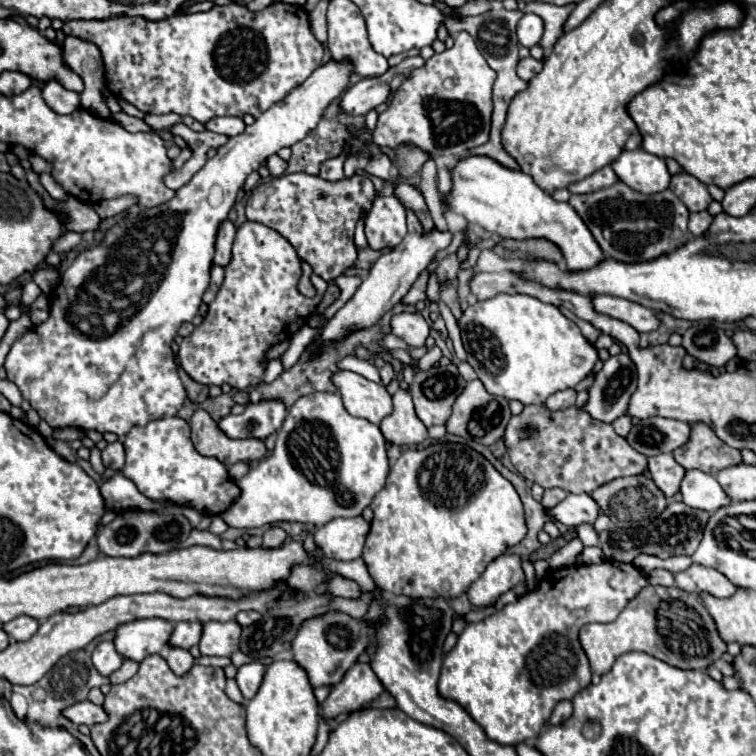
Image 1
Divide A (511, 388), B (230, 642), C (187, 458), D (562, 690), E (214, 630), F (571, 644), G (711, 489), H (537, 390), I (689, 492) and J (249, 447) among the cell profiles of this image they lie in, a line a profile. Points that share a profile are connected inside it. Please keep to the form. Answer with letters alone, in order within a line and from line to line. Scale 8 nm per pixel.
A H
B E
C
D F
G I
J

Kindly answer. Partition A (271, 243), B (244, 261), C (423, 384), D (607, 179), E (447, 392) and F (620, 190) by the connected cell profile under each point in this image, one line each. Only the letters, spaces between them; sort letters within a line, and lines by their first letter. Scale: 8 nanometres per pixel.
A B
C E
D
F

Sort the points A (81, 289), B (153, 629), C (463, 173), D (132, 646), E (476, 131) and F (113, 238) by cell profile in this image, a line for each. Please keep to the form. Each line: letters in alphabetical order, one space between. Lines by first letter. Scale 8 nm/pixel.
A F
B D
C
E

